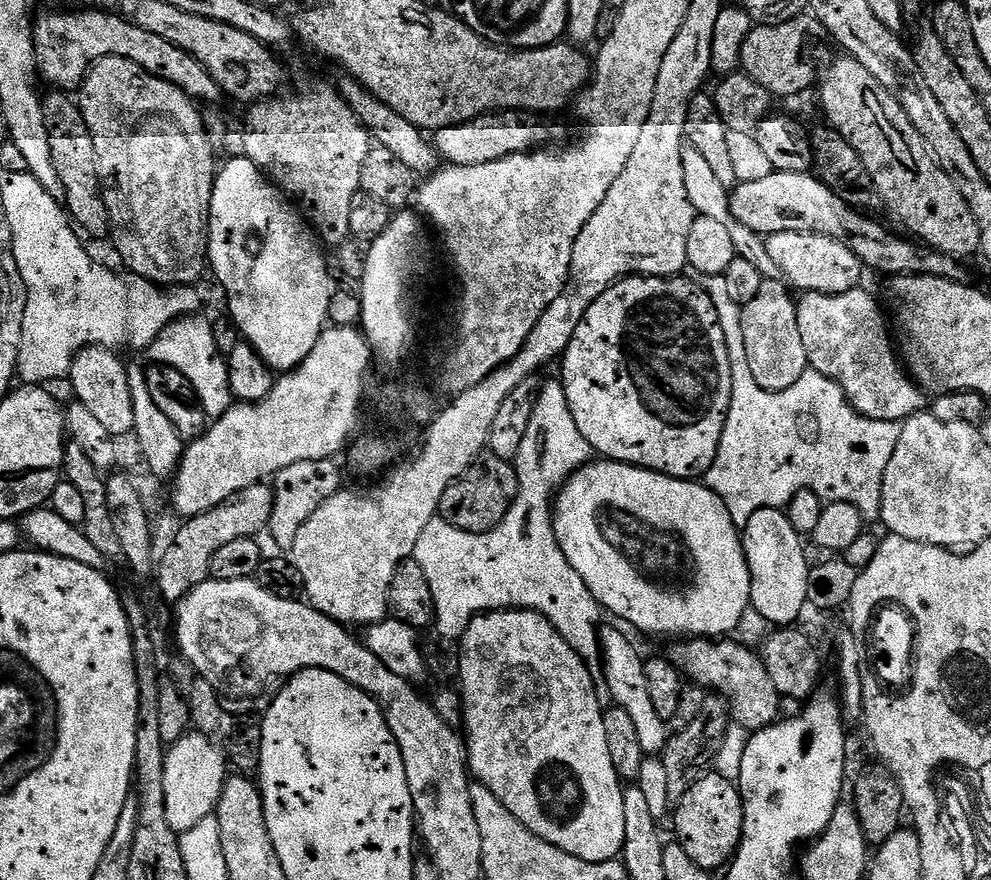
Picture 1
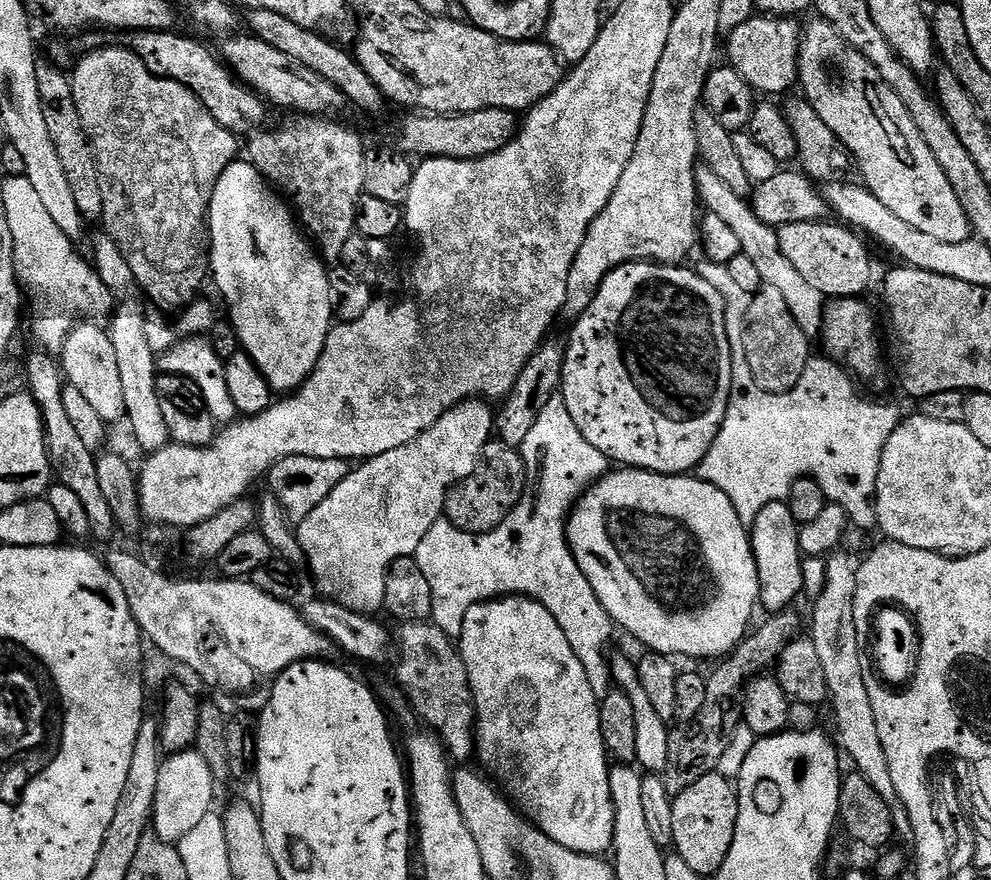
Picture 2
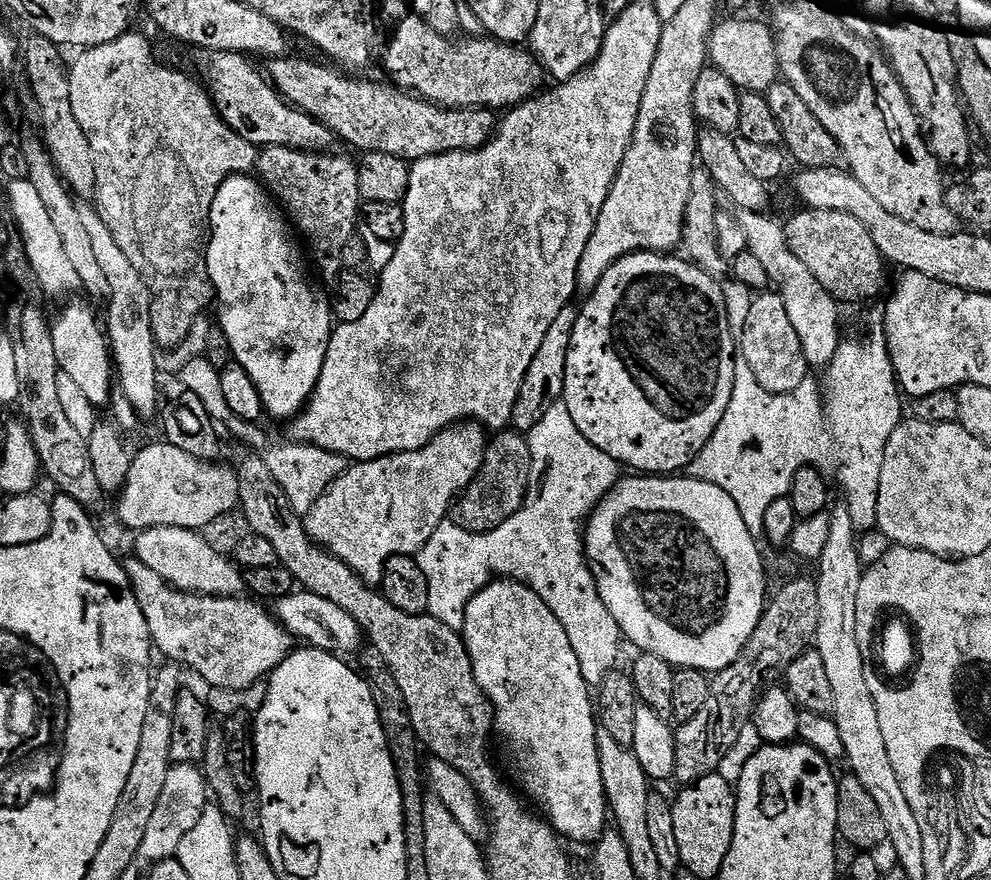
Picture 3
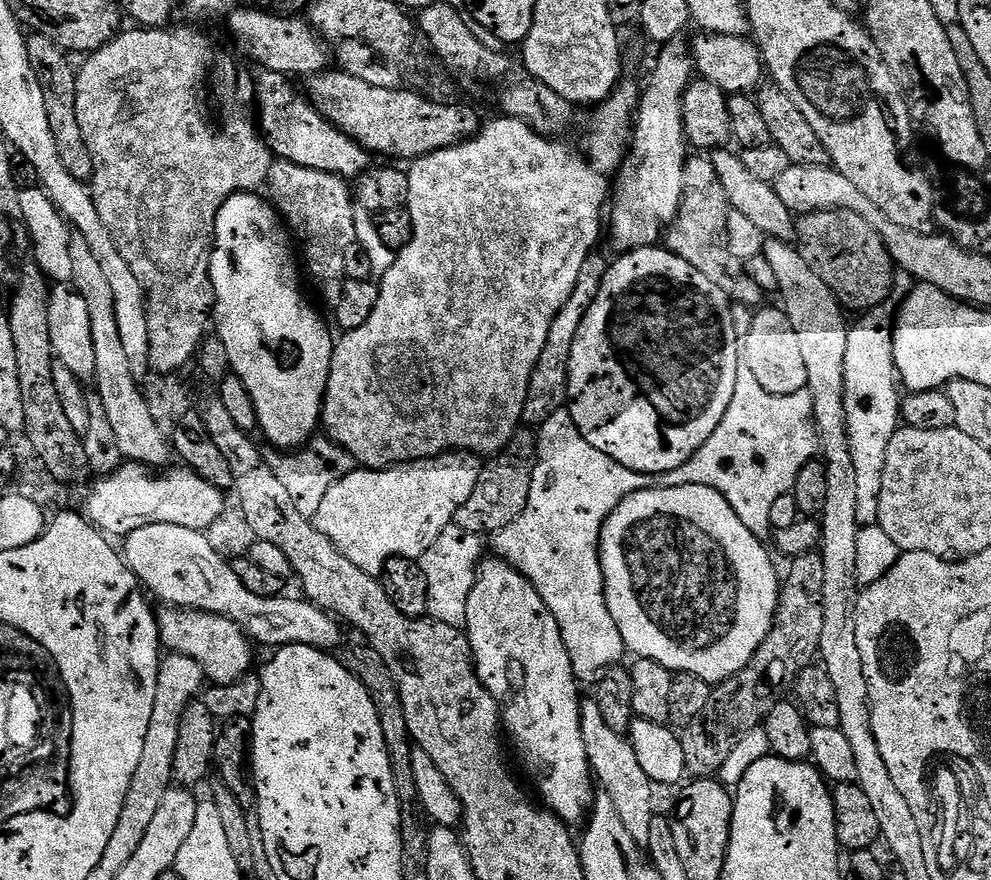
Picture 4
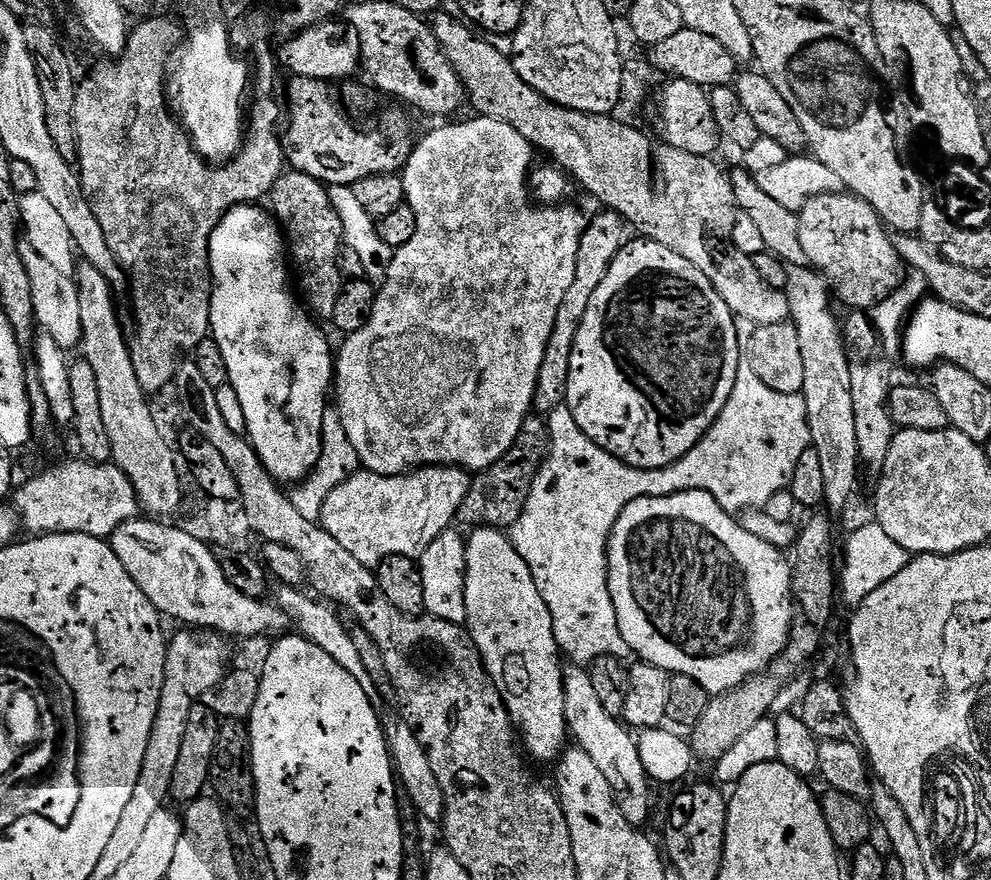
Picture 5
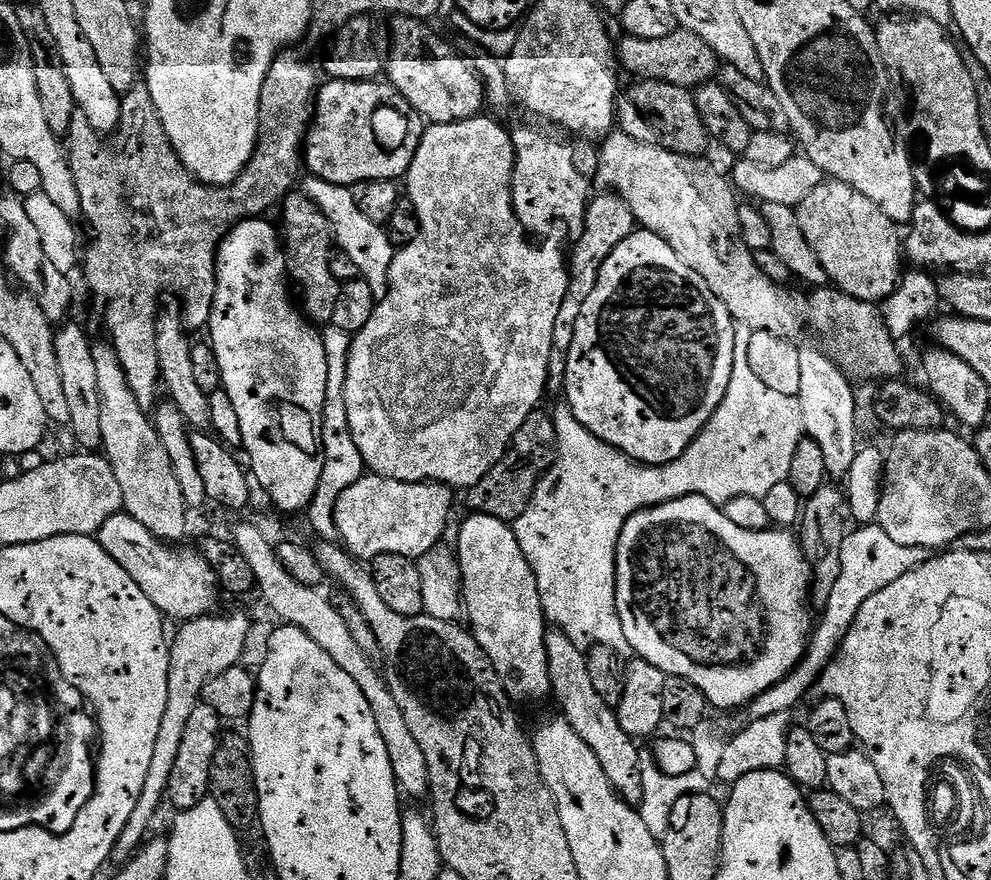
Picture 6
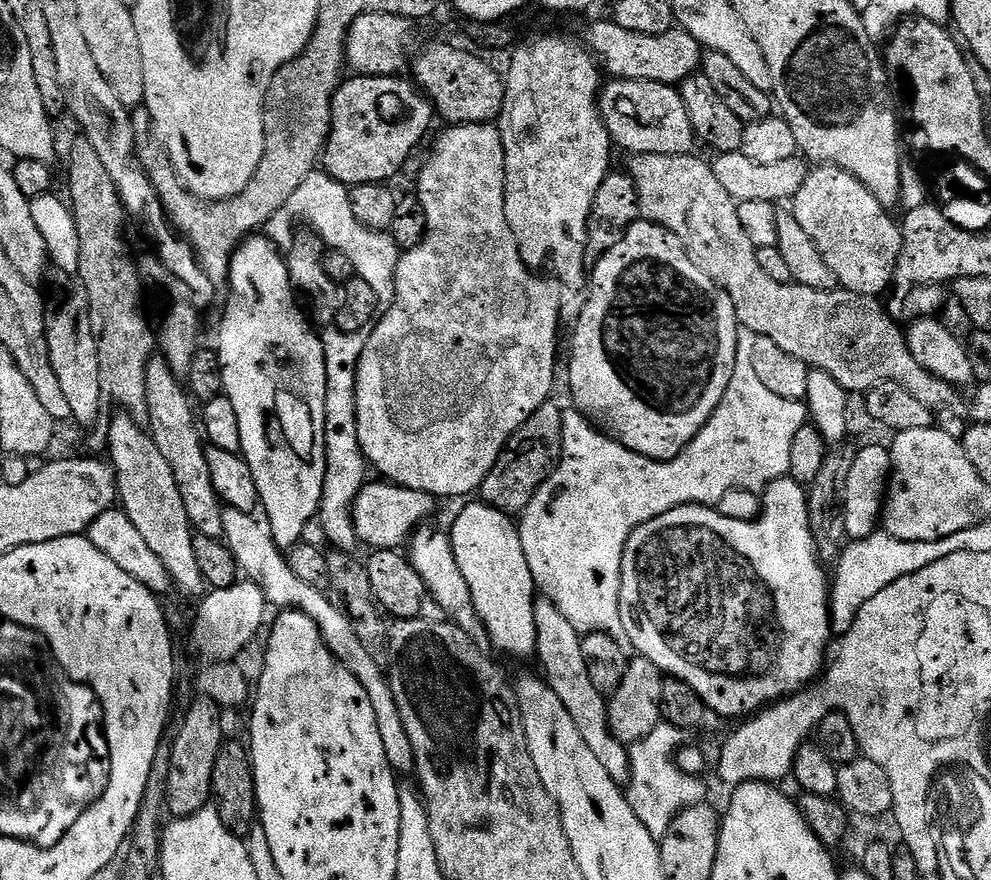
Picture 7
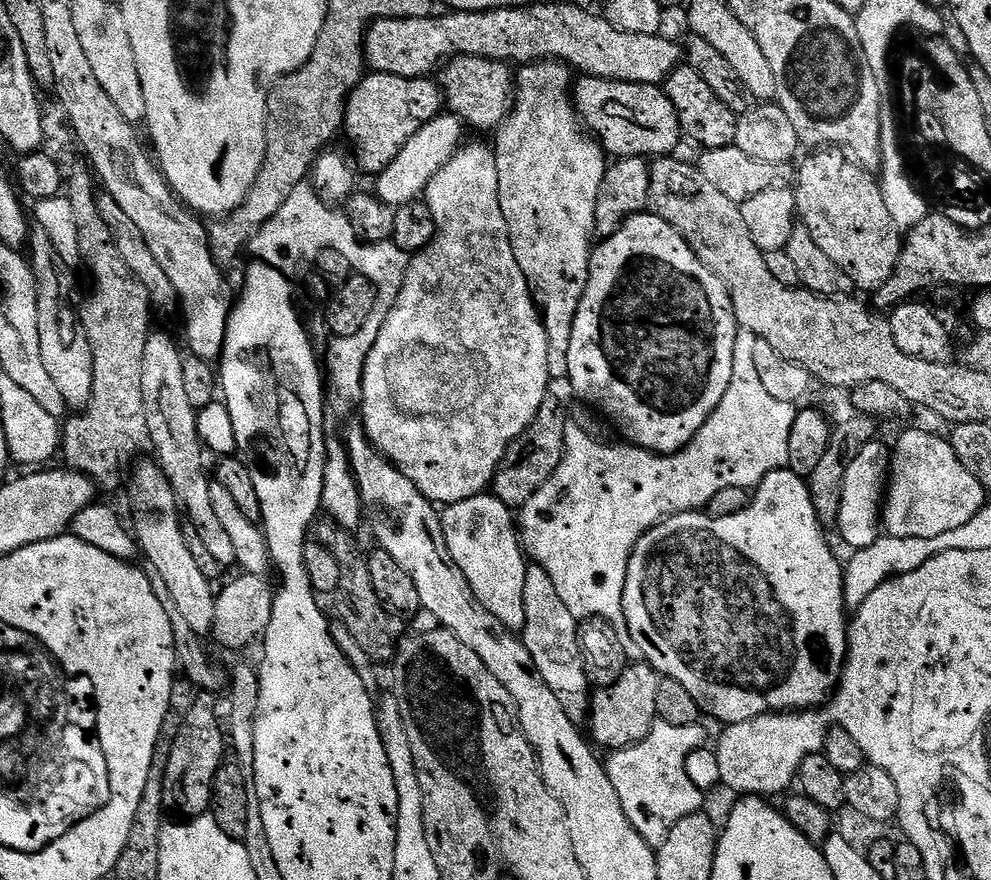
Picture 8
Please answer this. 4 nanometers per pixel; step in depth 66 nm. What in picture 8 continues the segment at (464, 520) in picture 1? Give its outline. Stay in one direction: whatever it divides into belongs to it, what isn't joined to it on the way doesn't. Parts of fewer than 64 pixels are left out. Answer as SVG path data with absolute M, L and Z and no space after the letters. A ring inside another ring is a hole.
M549 394L542 406L538 406L538 414L534 414L528 429L508 447L504 461L496 471L496 477L492 479L491 495L497 496L506 507L513 510L519 510L526 502L530 502L530 498L534 498L537 490L552 477L554 470L558 470L562 462L564 439L569 423L566 408L564 412L563 406L555 400L555 395Z

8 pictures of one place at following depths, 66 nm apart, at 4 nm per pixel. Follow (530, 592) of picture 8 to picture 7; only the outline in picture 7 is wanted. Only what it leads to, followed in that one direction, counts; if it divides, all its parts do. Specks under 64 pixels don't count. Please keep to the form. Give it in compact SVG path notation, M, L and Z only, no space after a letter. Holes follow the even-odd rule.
M540 598L533 606L533 620L536 627L536 655L540 660L539 671L542 678L558 694L562 706L573 720L574 726L578 726L578 734L582 734L582 742L590 746L591 752L598 757L598 762L606 766L606 774L614 778L614 782L621 786L627 785L630 778L629 749L608 729L608 701L605 693L599 692L590 682L590 673L586 671L586 657L582 655L582 636L566 622L562 610L554 606L554 602Z

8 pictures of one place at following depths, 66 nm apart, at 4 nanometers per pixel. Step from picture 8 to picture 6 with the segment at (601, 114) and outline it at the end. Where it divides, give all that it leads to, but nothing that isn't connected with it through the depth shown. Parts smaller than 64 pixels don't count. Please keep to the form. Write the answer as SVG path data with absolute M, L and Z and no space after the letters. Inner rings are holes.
M641 79L626 92L619 97L616 105L619 131L630 134L630 138L638 138L638 142L646 142L650 146L665 148L683 156L705 155L710 137L696 105L695 95L689 89L661 80Z

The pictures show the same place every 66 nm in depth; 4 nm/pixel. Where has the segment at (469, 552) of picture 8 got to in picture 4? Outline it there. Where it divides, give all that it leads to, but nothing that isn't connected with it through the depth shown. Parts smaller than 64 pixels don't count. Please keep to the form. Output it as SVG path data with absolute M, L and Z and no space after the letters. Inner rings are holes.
M481 559L480 566L476 569L476 581L466 602L464 628L472 647L476 673L486 690L490 690L490 694L500 705L503 731L506 736L508 732L513 746L516 747L517 758L524 763L529 778L536 783L541 796L539 799L548 811L555 813L565 824L583 825L594 803L594 794L590 792L590 782L592 783L594 777L592 767L588 764L586 742L582 742L582 688L572 669L566 642L562 642L558 622L554 614L550 614L546 602L542 602L536 587L504 560L488 559Z

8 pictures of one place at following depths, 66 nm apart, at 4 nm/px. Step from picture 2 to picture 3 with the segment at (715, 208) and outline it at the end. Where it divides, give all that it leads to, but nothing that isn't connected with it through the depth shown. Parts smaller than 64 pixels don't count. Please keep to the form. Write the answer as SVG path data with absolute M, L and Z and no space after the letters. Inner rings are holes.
M740 212L738 219L746 234L748 251L762 262L769 281L774 285L775 291L780 293L782 302L786 302L786 314L790 314L790 323L798 334L798 342L802 342L802 354L806 354L806 362L813 369L827 369L842 342L841 309L838 302L822 286L822 282L818 282L818 278L814 278L814 274L810 274L810 270L806 270L806 266L798 262L798 258L790 250L781 221L771 220L768 214L756 212Z

